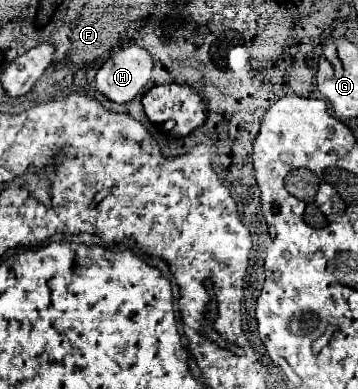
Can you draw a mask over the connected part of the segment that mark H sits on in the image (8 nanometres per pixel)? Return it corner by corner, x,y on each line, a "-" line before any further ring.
139,45
115,47
95,75
95,89
113,103
129,103
143,87
147,87
151,73
153,59
149,51

